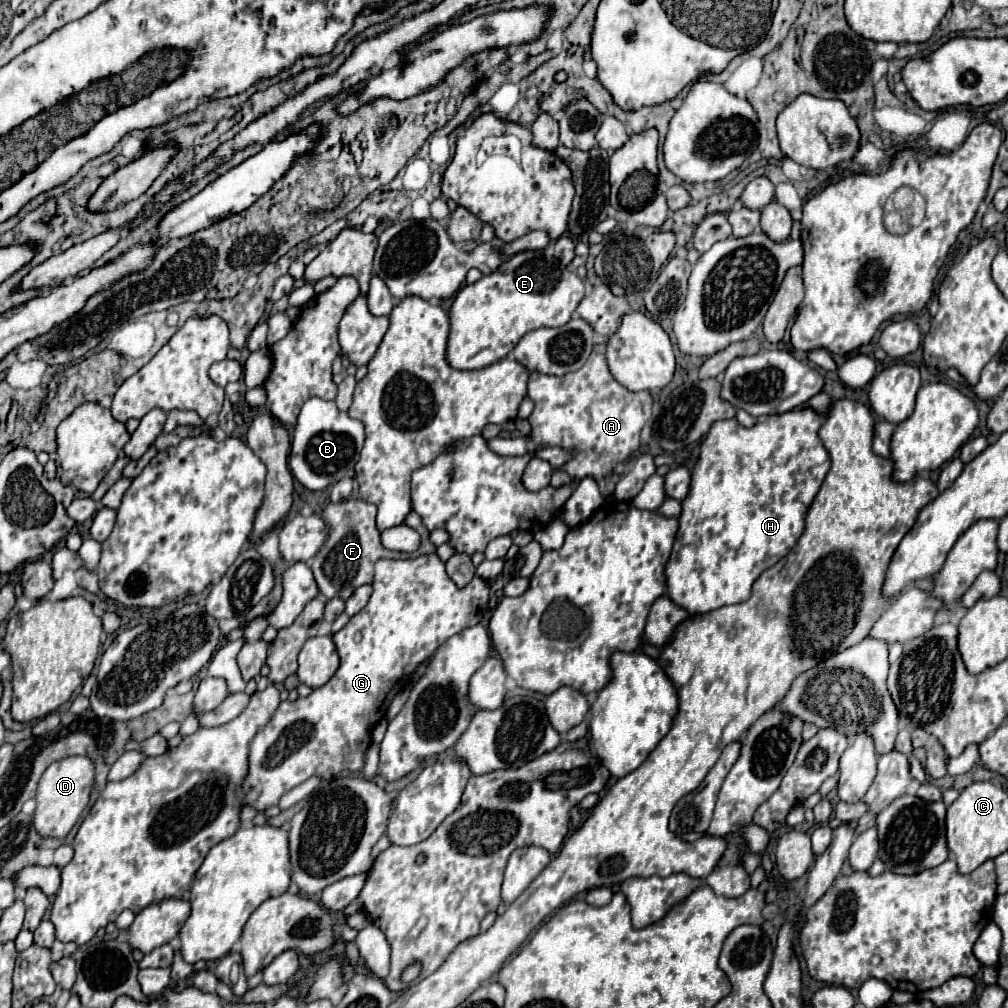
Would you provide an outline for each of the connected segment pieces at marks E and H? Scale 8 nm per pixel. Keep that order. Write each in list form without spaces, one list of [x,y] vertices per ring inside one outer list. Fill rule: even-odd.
[[[523,251],[519,255],[513,255],[493,275],[481,277],[477,283],[465,285],[457,293],[455,303],[449,311],[449,319],[451,319],[451,333],[447,343],[449,365],[455,369],[483,369],[503,359],[509,351],[513,351],[513,347],[519,343],[519,339],[525,333],[539,327],[565,325],[571,319],[583,295],[585,295],[585,287],[579,275],[571,273],[569,269],[557,269],[553,263],[547,263],[541,251]]]
[[[793,409],[783,415],[771,415],[751,429],[739,425],[737,419],[713,423],[691,471],[691,491],[683,501],[673,557],[665,567],[667,593],[677,607],[697,615],[743,603],[751,597],[755,579],[793,549],[805,529],[805,515],[831,465],[817,437],[823,421],[825,415],[817,415],[811,409]]]

